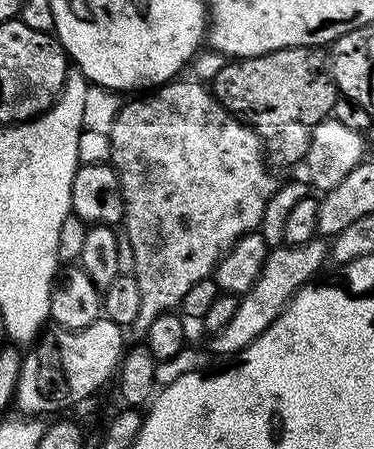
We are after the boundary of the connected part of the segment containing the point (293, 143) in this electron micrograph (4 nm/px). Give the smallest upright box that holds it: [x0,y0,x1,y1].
[212,47,340,164]

